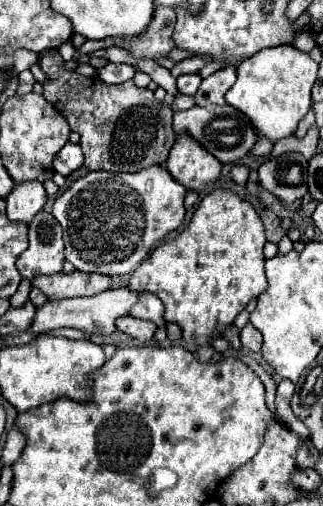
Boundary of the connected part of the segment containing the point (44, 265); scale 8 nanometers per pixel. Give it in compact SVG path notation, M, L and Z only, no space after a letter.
M40 211L28 225L28 249L18 257L16 267L24 279L54 275L62 271L64 241L60 223L46 211Z

